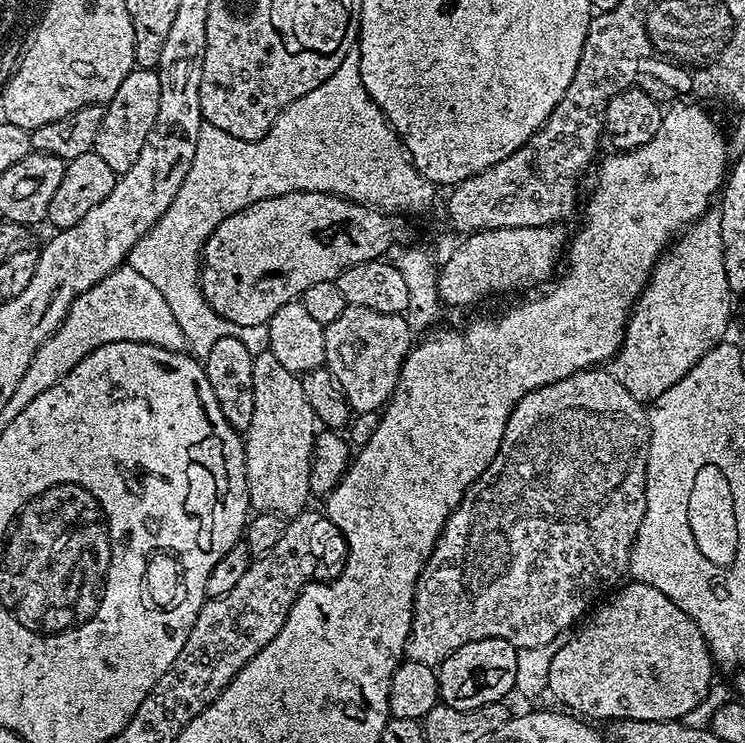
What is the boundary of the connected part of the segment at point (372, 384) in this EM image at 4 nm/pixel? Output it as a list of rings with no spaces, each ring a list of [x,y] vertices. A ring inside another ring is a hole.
[[[353,304],[341,309],[332,321],[327,321],[324,330],[324,363],[348,397],[353,413],[383,409],[400,381],[404,359],[414,347],[414,330],[403,315],[382,314]]]

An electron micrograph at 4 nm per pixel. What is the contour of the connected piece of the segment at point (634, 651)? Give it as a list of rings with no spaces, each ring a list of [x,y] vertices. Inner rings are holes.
[[[625,583],[617,587],[608,598],[604,605],[601,603],[591,613],[592,621],[576,637],[573,635],[569,638],[566,646],[558,650],[558,654],[554,654],[548,692],[556,695],[565,704],[561,704],[565,709],[593,721],[683,721],[685,714],[694,710],[702,698],[706,698],[714,683],[714,661],[702,630],[698,630],[695,622],[673,600],[666,598],[662,590],[649,584]]]

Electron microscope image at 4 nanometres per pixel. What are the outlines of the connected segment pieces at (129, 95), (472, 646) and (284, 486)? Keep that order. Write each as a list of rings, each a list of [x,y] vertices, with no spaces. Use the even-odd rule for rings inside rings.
[[[135,67],[130,74],[126,74],[126,78],[122,78],[122,86],[118,86],[114,98],[108,101],[104,109],[102,126],[98,126],[98,138],[94,149],[98,158],[102,158],[108,163],[110,170],[119,174],[130,170],[130,166],[134,166],[134,162],[138,162],[138,154],[142,154],[142,146],[146,146],[146,138],[158,118],[158,102],[161,94],[162,86],[160,85],[159,71]]]
[[[482,638],[478,642],[466,642],[466,646],[454,650],[454,654],[450,654],[450,658],[446,658],[438,666],[441,701],[458,710],[474,710],[478,706],[503,701],[504,695],[508,691],[511,693],[516,686],[517,651],[514,645],[502,638]]]
[[[266,351],[255,356],[253,374],[254,414],[244,440],[248,502],[257,513],[274,512],[285,518],[298,516],[309,507],[310,466],[318,435],[318,417],[314,410],[310,410],[306,394],[302,394],[300,376],[286,370],[286,366],[282,366],[282,362],[278,362],[272,352]]]

